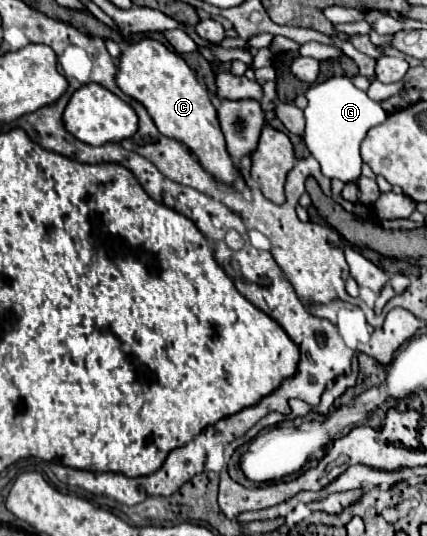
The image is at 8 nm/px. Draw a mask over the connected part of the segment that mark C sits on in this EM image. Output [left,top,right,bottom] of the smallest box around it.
[115,39,239,183]

